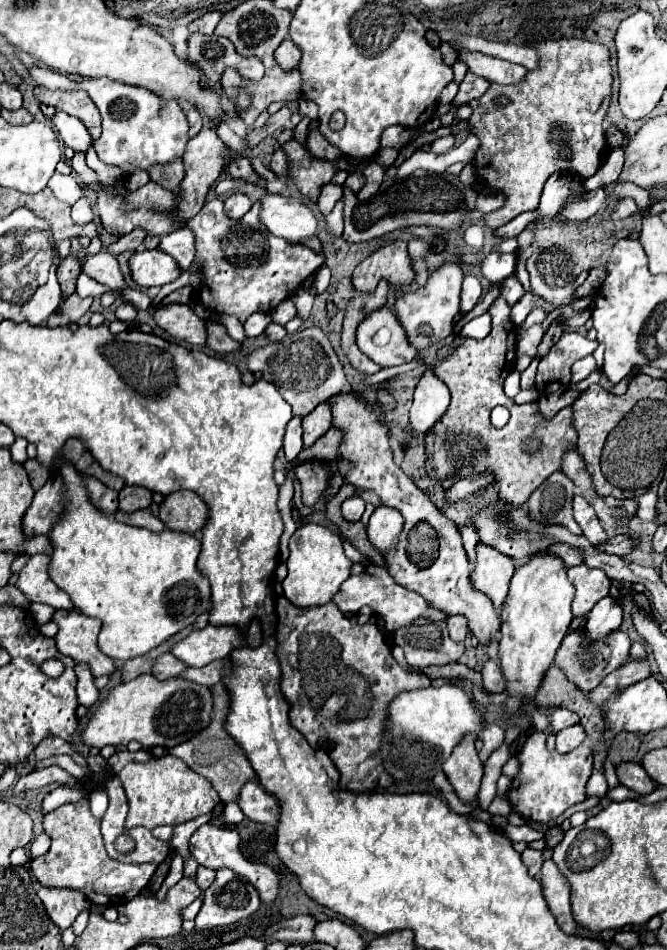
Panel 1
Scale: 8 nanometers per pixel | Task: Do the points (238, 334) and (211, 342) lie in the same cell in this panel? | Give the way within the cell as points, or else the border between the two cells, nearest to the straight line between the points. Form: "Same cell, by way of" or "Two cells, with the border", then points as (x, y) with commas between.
Two cells, with the border (213, 319), (226, 327), (226, 332), (230, 335), (230, 338), (233, 338), (234, 340), (237, 340), (241, 343)

